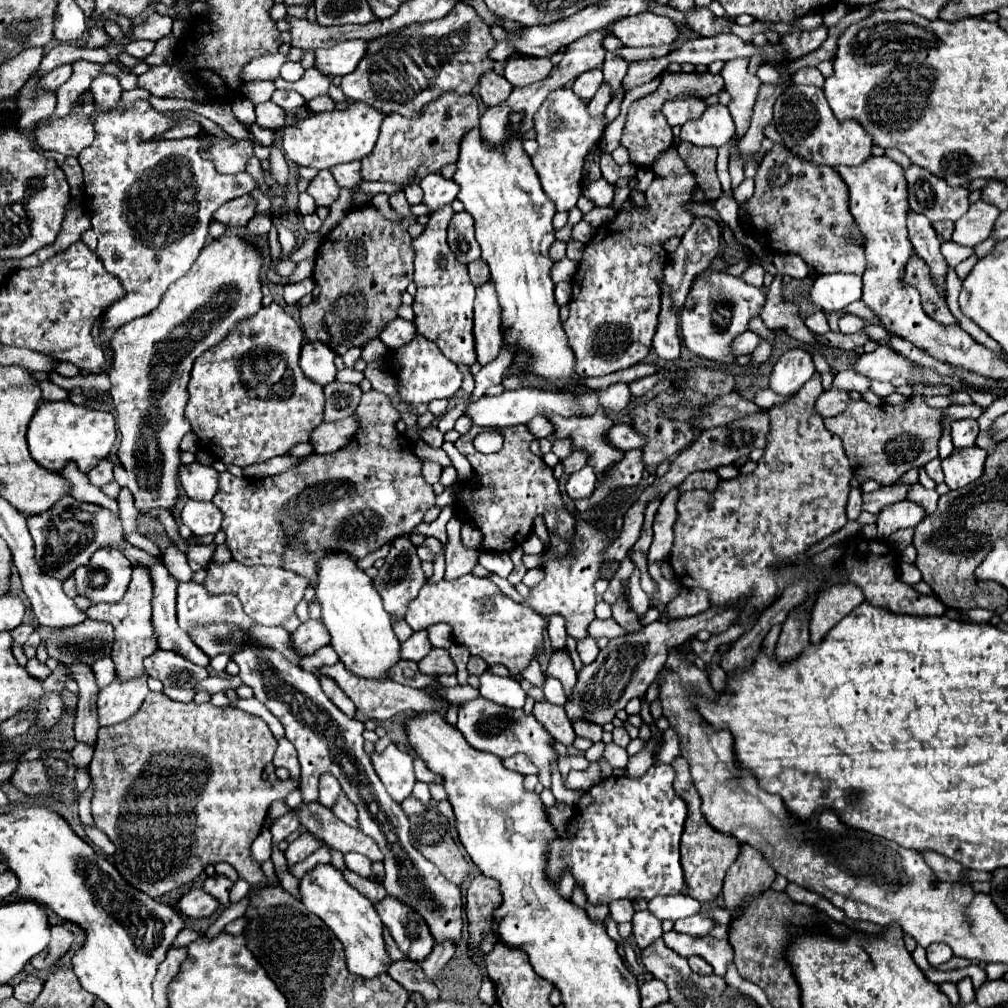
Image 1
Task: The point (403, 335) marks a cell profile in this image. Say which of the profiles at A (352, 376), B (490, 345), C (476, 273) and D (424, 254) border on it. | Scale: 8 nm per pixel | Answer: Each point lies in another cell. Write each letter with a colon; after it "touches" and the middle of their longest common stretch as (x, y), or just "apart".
A: apart
B: apart
C: apart
D: touches (415, 327)

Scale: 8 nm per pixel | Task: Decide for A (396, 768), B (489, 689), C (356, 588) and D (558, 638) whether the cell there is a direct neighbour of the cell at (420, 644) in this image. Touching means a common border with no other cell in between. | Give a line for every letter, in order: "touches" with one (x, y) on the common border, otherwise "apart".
A: apart
B: apart
C: touches (400, 651)
D: apart

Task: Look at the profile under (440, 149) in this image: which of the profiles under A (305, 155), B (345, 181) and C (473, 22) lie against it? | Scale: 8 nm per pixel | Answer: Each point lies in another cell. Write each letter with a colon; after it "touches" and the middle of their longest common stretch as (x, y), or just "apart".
A: touches (376, 139)
B: touches (360, 170)
C: touches (428, 104)

